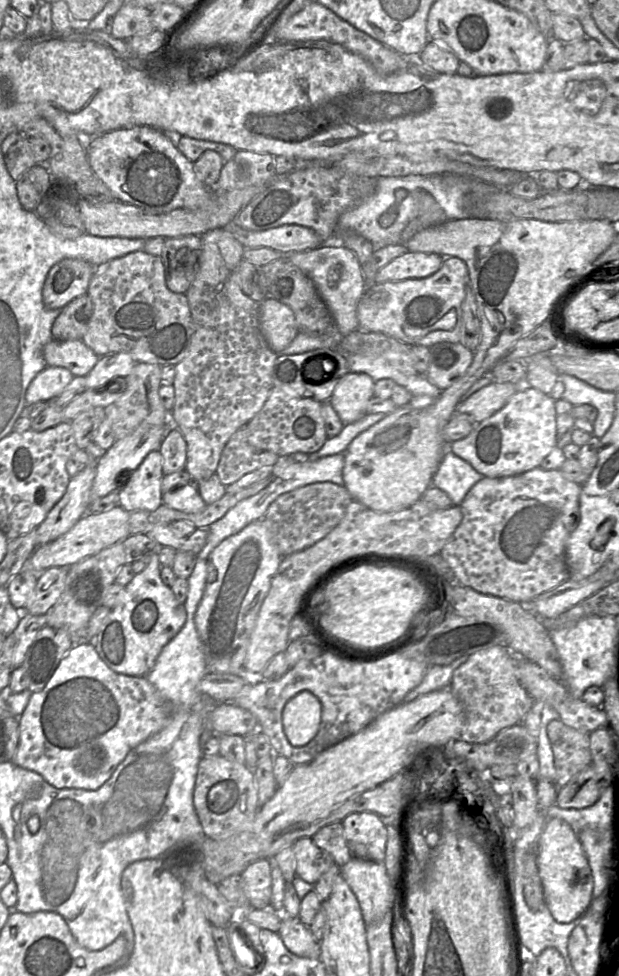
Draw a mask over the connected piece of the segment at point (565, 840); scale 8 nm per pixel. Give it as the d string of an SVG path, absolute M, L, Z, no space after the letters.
M551 818L546 822L539 839L537 865L542 882L545 905L554 920L558 923L570 923L577 918L581 918L588 908L588 906L586 906L587 902L589 901L587 905L590 905L592 900L588 899L588 892L585 898L581 897L582 889L577 889L574 885L582 885L582 883L575 883L574 874L586 871L586 867L590 873L591 868L577 834L565 820L559 818Z

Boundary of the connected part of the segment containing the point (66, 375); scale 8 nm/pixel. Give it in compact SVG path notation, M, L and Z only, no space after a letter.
M46 366L29 384L25 394L26 404L50 401L58 396L73 378L74 375L66 368Z

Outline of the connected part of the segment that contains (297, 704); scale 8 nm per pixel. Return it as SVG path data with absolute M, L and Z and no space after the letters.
M301 691L287 701L282 712L283 730L295 747L308 744L317 734L322 715L320 700L310 691Z

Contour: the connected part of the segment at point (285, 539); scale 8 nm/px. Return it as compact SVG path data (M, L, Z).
M332 482L312 483L280 495L263 520L282 557L302 551L325 537L343 518L352 496L344 486Z

